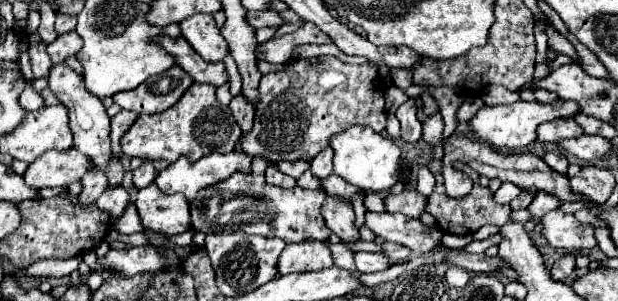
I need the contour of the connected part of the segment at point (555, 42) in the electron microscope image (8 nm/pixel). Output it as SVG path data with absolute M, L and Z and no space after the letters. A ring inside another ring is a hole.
M553 25L547 27L547 37L549 37L549 47L551 47L551 49L555 49L557 53L569 55L569 57L573 57L575 63L579 63L579 61L577 61L577 51L575 51L575 47L571 45L571 41L567 41L561 33L557 33L557 29L555 29Z

